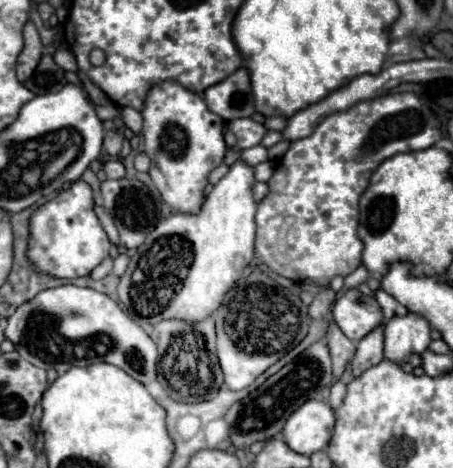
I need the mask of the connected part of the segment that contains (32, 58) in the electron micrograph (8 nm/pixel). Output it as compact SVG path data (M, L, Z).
M28 20L24 26L24 48L18 56L18 66L16 66L16 74L20 82L26 82L32 76L40 56L42 56L42 42L34 22Z

